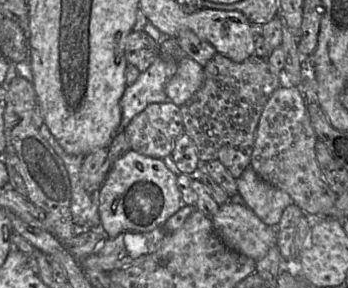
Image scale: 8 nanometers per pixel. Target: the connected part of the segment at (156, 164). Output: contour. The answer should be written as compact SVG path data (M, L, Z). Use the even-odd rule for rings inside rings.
M132 149L116 160L98 191L101 231L105 237L115 238L128 230L149 232L163 227L166 221L185 205L177 187L177 177L178 174L173 172L164 160L144 156Z

